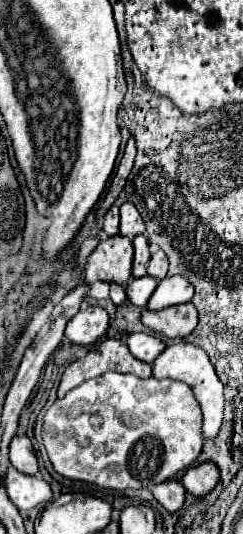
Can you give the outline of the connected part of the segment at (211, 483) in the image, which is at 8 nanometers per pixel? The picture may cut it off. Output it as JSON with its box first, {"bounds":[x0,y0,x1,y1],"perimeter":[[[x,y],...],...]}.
{"bounds":[183,462,219,498],"perimeter":[[[213,462],[191,466],[183,476],[183,486],[195,498],[207,496],[219,482],[219,468]]]}

